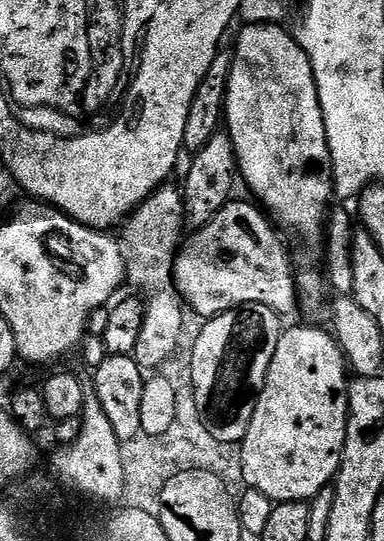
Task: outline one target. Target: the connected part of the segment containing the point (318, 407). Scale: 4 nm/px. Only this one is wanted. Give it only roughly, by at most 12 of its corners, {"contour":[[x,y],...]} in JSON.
{"contour":[[326,328],[278,334],[238,446],[246,488],[334,482],[349,366]]}

